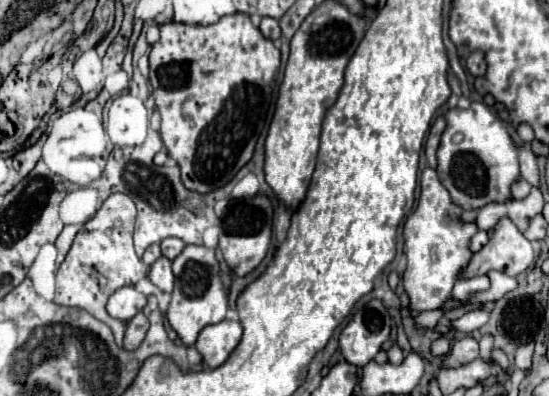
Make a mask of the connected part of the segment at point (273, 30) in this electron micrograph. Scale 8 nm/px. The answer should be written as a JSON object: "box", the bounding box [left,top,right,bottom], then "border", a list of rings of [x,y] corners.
{"box":[260,18,280,40],"border":[[[262,18],[262,22],[260,22],[260,30],[262,30],[262,34],[266,36],[266,38],[270,38],[270,40],[276,40],[276,38],[280,38],[280,24],[278,24],[278,20],[276,18]]]}

